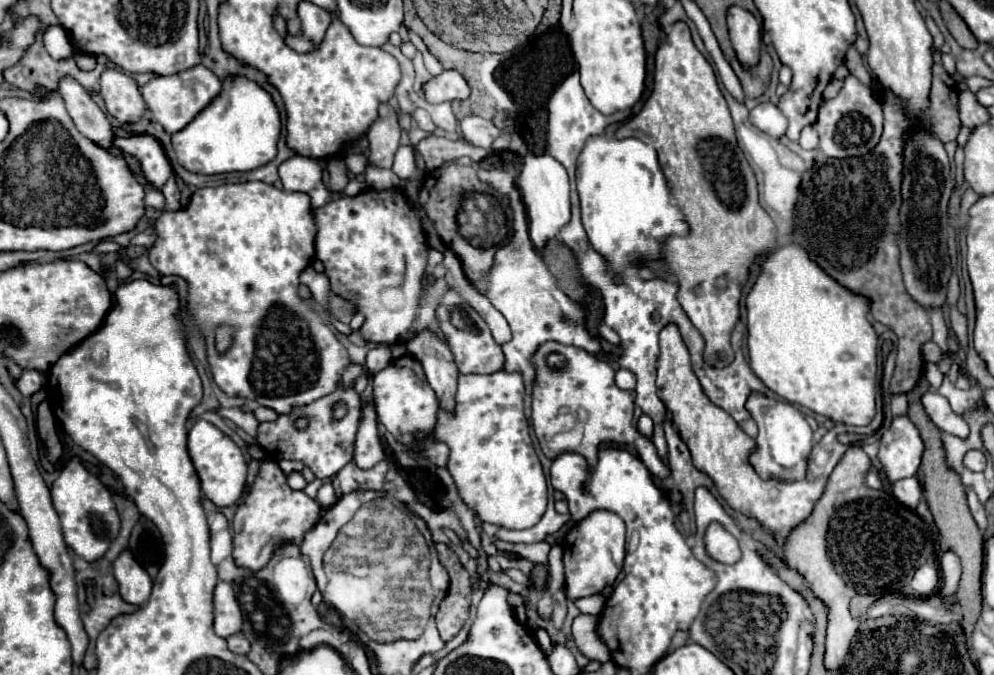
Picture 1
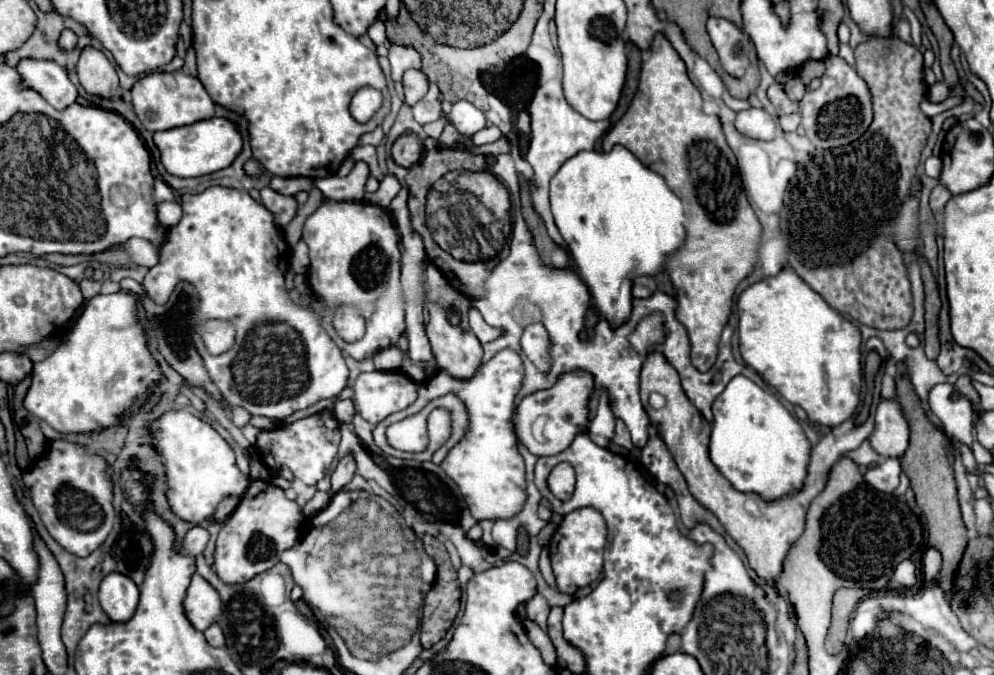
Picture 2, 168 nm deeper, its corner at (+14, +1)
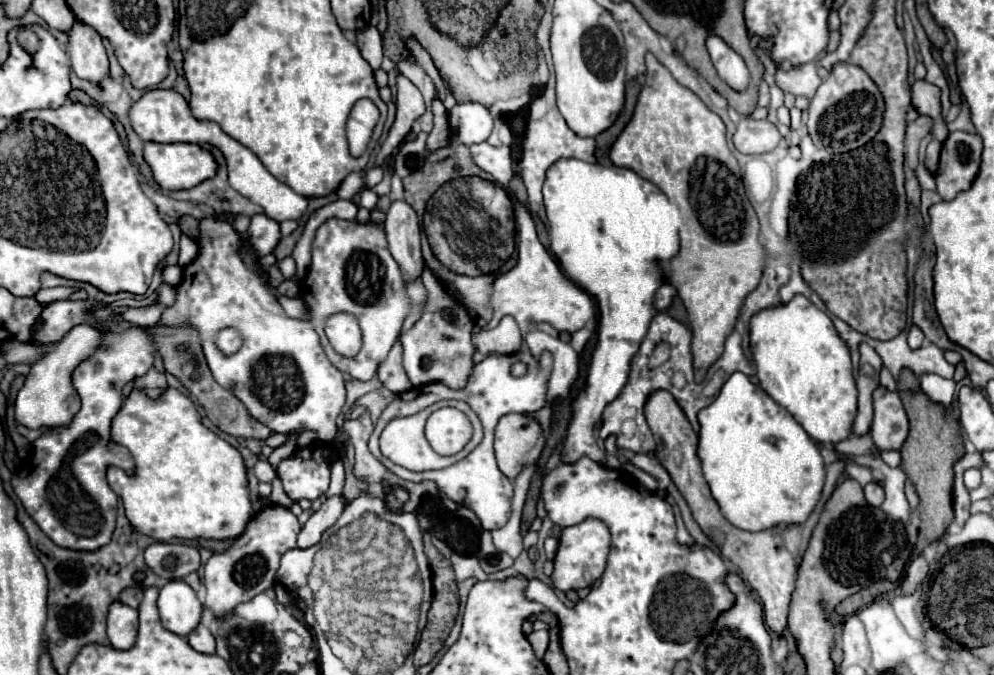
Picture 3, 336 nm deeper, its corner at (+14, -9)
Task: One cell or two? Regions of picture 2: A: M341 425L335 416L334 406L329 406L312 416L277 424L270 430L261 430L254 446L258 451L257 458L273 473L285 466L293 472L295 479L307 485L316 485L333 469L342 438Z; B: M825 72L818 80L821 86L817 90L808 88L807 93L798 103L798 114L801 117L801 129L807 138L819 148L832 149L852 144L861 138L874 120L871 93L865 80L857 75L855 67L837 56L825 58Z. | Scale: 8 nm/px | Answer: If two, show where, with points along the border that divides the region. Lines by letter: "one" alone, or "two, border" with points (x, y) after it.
A: one
B: one

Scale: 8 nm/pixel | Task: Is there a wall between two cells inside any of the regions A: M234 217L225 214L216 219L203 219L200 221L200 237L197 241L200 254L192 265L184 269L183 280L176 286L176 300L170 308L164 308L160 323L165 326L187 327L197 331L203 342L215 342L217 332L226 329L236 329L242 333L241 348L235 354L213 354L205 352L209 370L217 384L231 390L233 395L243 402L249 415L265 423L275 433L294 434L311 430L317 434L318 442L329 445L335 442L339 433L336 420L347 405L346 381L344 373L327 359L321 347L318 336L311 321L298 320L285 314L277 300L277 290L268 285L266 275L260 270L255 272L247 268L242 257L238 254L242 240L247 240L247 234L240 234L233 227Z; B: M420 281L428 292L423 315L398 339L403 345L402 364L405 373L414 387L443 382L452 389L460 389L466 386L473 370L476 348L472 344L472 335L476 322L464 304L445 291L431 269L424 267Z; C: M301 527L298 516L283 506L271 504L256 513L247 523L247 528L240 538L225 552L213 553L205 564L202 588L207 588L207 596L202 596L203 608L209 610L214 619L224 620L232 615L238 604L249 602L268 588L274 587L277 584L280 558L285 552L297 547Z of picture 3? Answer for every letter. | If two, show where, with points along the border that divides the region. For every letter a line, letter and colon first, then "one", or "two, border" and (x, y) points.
A: one
B: one
C: one

